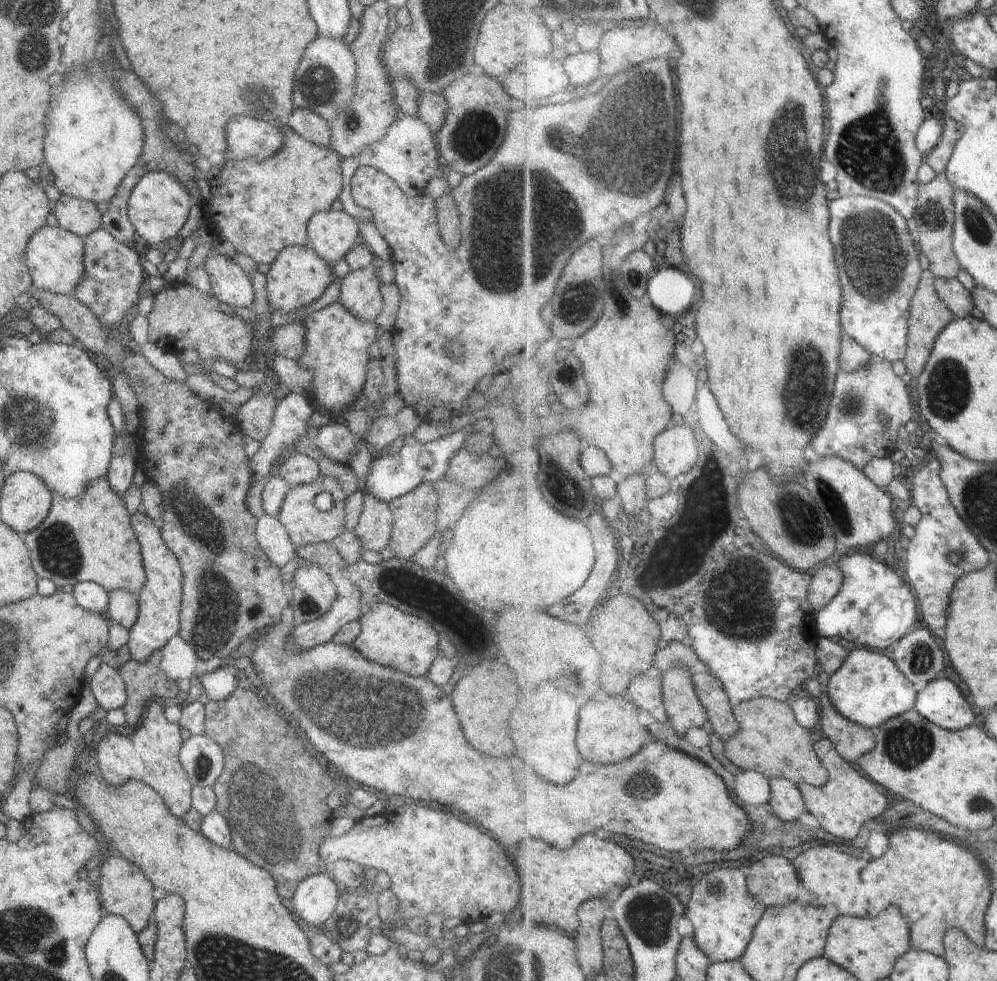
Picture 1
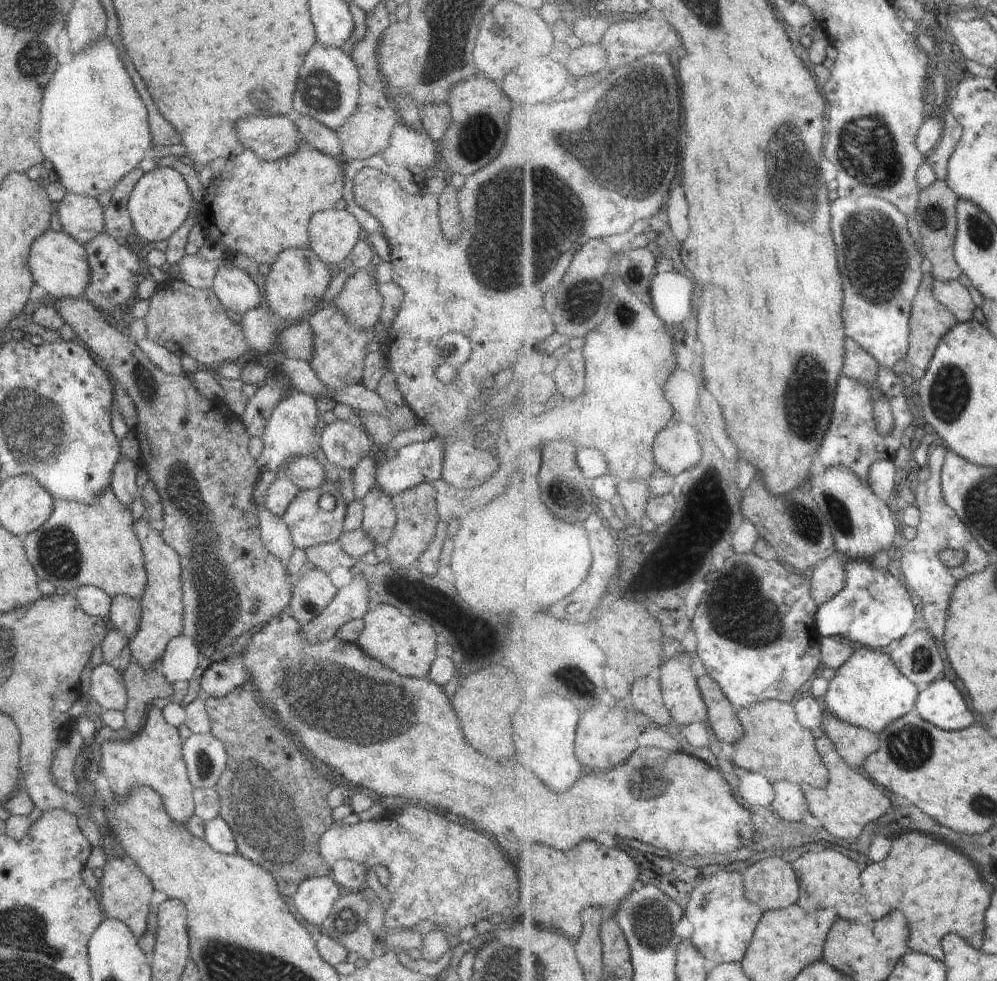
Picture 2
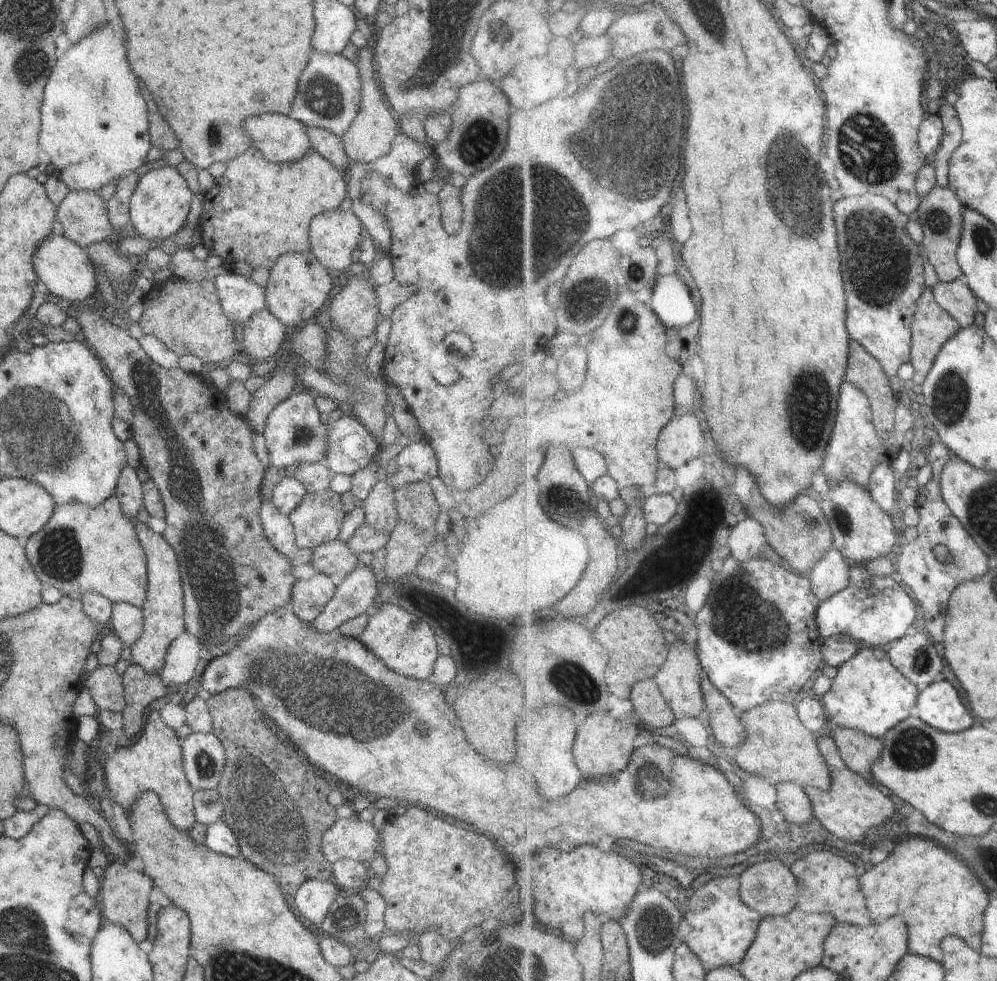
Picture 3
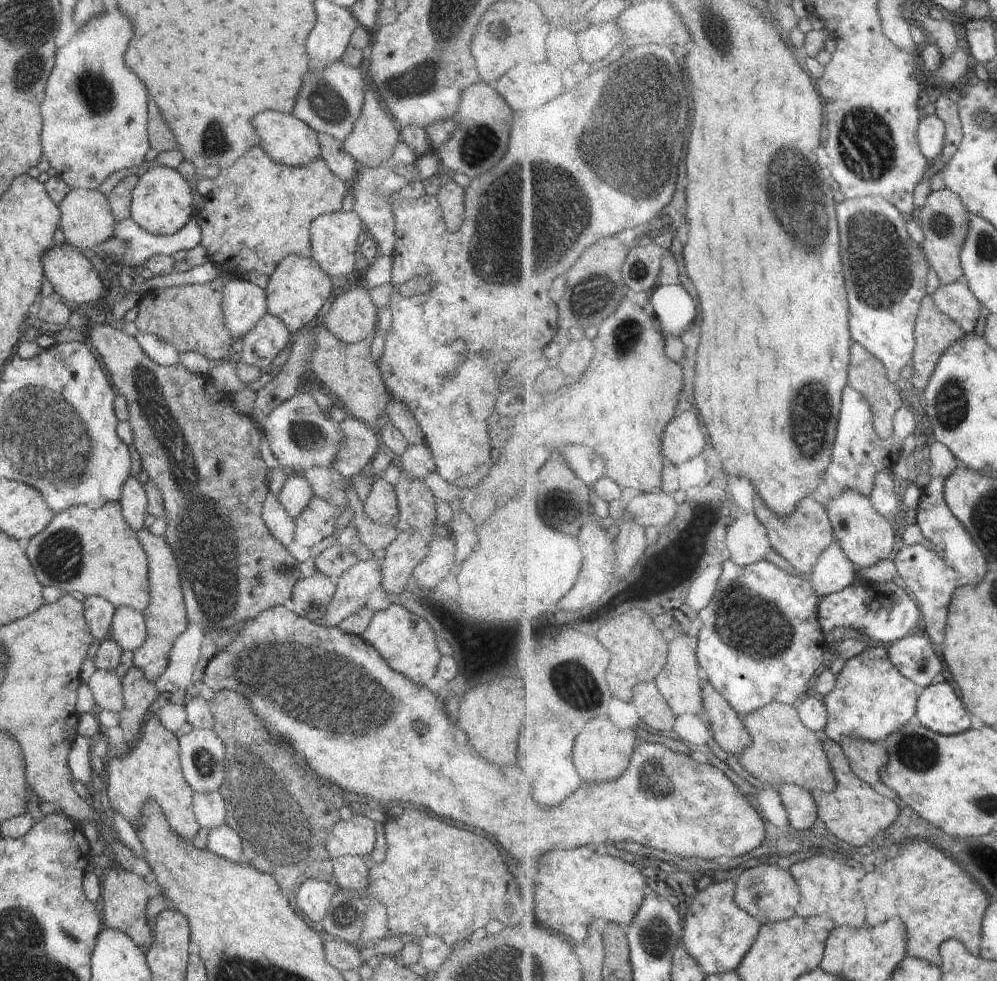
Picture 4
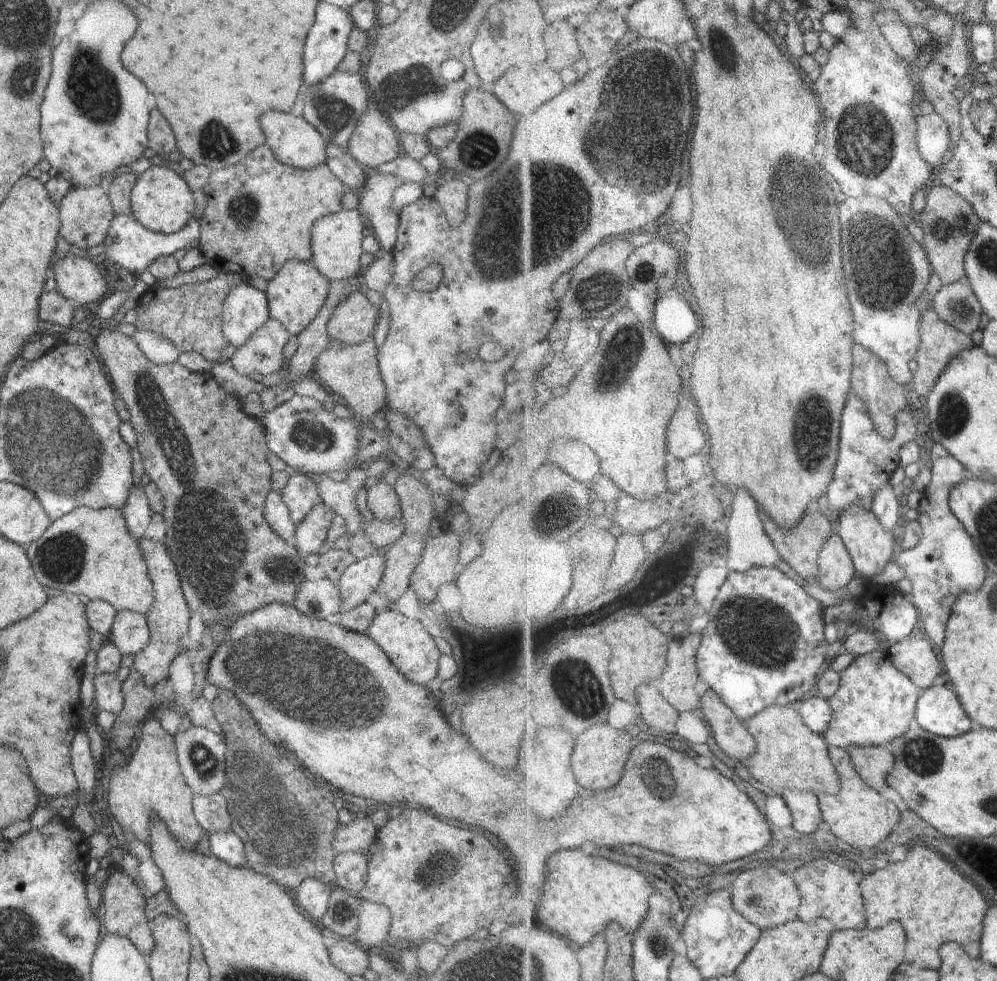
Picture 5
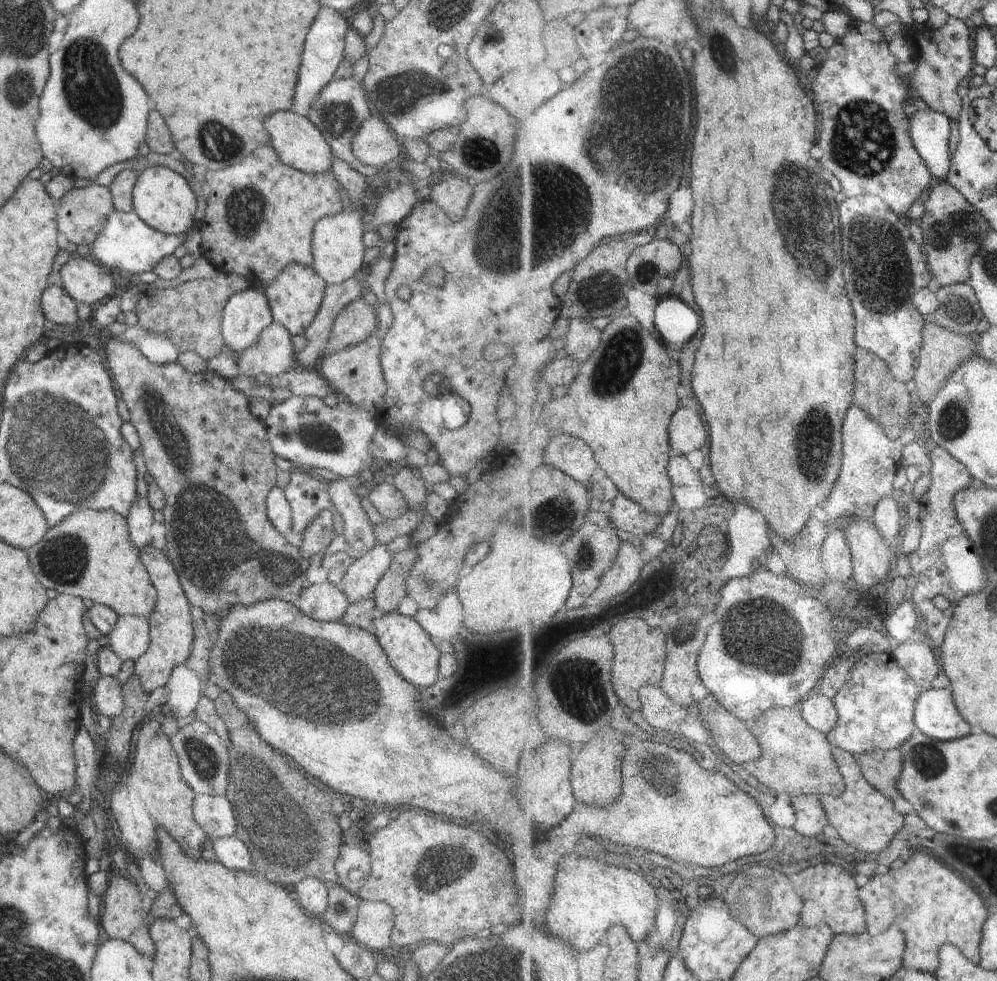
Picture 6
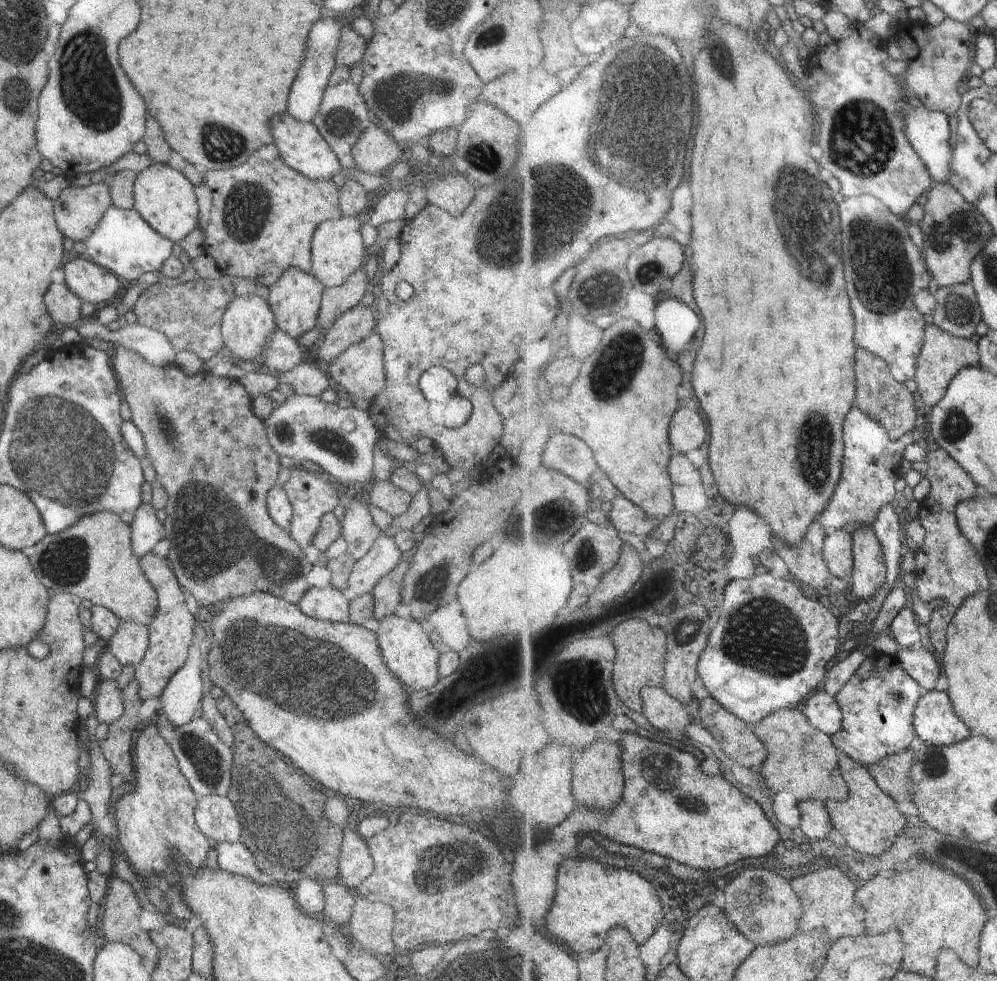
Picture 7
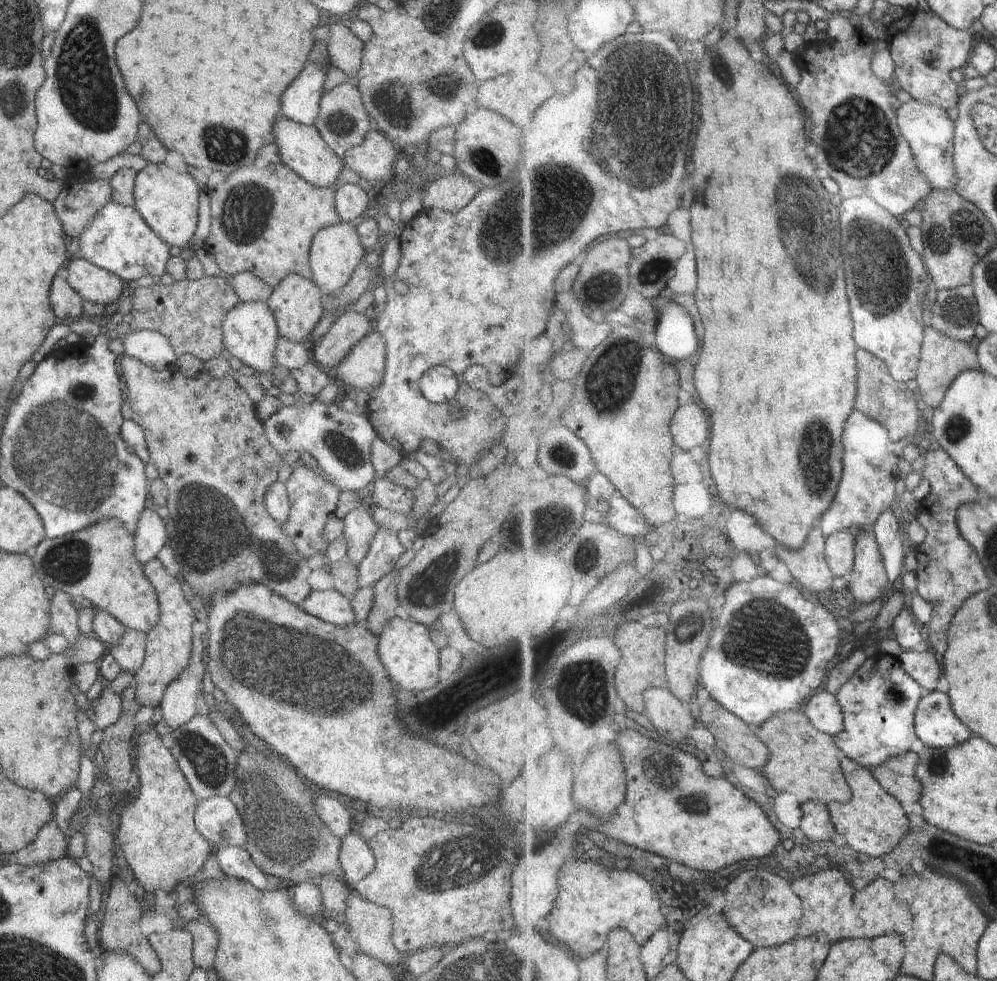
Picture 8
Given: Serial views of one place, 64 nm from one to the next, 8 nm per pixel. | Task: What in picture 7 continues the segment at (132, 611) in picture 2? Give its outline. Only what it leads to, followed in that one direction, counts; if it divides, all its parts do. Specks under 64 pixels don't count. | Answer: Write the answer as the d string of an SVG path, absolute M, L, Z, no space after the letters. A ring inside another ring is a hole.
M121 622L105 650L110 652L120 665L136 667L144 659L149 646L148 628L134 622Z

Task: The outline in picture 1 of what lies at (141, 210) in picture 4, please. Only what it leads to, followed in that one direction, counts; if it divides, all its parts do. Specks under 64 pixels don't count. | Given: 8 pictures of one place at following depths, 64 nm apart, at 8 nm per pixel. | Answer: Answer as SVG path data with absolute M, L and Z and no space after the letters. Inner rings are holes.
M147 172L137 183L136 188L132 190L130 198L127 202L127 213L135 232L138 235L140 243L147 244L165 244L167 245L172 239L176 238L182 226L188 218L189 211L195 207L192 202L190 193L178 182L176 176L168 174L168 172Z

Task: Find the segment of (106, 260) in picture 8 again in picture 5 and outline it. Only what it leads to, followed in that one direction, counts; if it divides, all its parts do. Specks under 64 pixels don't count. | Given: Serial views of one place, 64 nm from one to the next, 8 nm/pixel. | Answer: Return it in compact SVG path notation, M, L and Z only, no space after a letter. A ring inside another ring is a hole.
M115 214L110 223L110 230L106 236L104 246L106 246L106 254L102 255L103 259L110 260L118 266L122 266L129 270L134 275L139 275L148 268L148 264L156 258L164 255L173 255L178 250L190 250L191 248L198 247L200 244L200 223L195 217L188 220L188 224L178 232L165 235L152 230L146 230L143 224L138 222L134 215L122 216Z

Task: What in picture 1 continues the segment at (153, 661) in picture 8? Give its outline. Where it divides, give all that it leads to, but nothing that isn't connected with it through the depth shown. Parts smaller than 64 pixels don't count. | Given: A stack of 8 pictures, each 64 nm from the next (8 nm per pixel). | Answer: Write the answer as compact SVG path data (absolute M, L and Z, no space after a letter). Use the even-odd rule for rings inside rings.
M138 511L130 515L130 522L141 548L146 582L136 596L139 604L138 618L129 630L127 647L132 659L146 662L152 656L152 652L161 651L170 638L178 635L183 595L183 570L172 551L164 544L160 529L154 525L148 515Z

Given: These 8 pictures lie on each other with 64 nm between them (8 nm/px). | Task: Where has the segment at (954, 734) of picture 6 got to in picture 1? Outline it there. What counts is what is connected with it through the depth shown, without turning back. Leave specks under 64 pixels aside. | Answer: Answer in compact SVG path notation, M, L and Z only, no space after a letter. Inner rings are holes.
M946 677L936 678L926 689L919 691L915 709L945 729L964 730L979 723L958 684Z

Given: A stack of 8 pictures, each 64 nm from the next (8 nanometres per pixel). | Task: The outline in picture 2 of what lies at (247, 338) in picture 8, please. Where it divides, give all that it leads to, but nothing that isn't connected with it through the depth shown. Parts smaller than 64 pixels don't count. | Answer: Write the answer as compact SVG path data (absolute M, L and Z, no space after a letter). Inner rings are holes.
M222 260L214 274L212 288L223 307L238 319L239 316L259 307L265 300L254 280L233 262Z

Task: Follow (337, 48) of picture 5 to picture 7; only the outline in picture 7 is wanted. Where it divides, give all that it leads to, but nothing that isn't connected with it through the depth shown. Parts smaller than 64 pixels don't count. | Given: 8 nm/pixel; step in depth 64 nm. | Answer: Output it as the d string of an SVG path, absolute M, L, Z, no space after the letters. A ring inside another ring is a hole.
M323 12L322 18L310 30L305 60L298 70L286 100L287 114L299 122L313 123L313 119L320 113L323 93L328 86L328 79L336 65L335 55L339 46L339 28L341 26L342 24L333 18L331 14Z

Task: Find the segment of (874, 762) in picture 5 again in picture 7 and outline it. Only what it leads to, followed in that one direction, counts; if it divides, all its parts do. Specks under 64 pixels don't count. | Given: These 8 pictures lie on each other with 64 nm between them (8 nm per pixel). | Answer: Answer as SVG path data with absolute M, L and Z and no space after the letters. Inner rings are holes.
M910 749L906 751L889 755L868 766L871 776L874 776L876 783L880 788L891 795L900 806L904 802L914 802L915 790L912 781L912 770L915 766L916 754Z

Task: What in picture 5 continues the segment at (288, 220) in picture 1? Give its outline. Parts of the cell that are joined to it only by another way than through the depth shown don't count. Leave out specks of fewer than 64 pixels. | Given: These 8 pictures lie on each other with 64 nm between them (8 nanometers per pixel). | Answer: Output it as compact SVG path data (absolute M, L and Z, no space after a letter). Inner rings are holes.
M265 144L256 147L240 164L229 166L225 169L213 170L208 179L208 186L210 186L210 193L207 194L208 204L202 214L201 218L198 219L200 223L200 244L199 248L204 254L204 258L207 264L210 264L212 268L215 268L219 273L221 271L238 272L243 273L243 276L248 279L250 276L260 276L264 280L270 281L276 272L280 270L281 266L284 266L284 262L288 262L292 258L296 260L302 260L302 262L311 262L313 258L311 249L311 228L314 221L318 218L322 218L324 215L334 214L342 211L342 195L347 189L344 184L340 182L333 174L332 171L325 164L320 166L314 166L308 168L308 170L300 170L298 168L289 167L288 165L278 162L274 158L274 153Z

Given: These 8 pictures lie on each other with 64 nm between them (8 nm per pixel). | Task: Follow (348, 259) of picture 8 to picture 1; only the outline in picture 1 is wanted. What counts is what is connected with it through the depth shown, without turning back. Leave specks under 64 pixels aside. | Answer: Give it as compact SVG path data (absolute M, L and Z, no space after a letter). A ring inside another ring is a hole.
M344 210L315 212L307 224L309 244L330 266L354 248L360 236L357 220Z

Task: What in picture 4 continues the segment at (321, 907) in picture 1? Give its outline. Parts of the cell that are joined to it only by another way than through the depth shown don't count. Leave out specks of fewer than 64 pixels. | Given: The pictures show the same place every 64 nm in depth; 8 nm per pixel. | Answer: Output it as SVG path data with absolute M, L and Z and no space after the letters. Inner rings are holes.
M318 879L305 880L296 892L296 906L310 920L321 922L337 890L337 887L331 883L325 883Z

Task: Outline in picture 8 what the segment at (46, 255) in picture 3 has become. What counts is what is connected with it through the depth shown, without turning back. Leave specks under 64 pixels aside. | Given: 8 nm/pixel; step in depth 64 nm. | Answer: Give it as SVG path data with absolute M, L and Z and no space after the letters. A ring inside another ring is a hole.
M76 256L66 264L66 281L84 301L100 305L116 302L129 289L126 282Z

